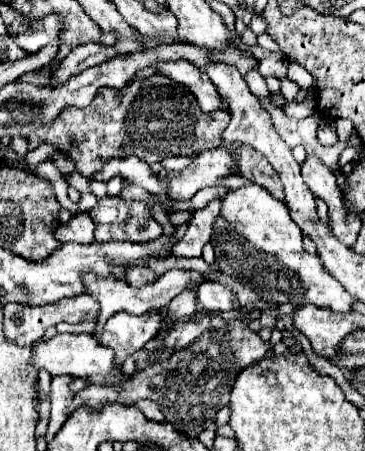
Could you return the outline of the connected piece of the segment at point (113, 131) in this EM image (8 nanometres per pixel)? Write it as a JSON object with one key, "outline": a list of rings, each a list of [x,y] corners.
{"outline":[[[150,76],[146,80],[130,80],[124,88],[100,88],[96,98],[86,108],[64,108],[56,120],[46,124],[46,130],[34,130],[28,136],[28,150],[38,148],[40,144],[52,144],[60,152],[66,152],[76,166],[76,172],[90,178],[96,170],[104,166],[102,154],[108,158],[138,156],[146,164],[160,162],[168,156],[192,156],[202,150],[216,146],[228,148],[234,156],[234,172],[250,182],[266,188],[276,200],[286,202],[284,186],[278,172],[246,144],[230,144],[222,140],[222,132],[230,122],[226,110],[202,112],[196,98],[188,88],[168,80],[166,76]]]}

